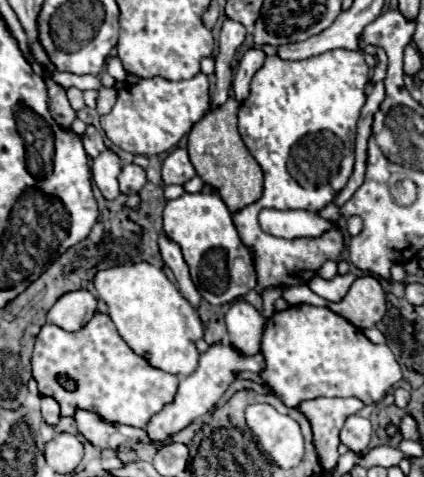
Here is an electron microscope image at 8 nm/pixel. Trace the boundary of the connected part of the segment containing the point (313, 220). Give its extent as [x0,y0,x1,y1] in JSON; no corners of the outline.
[260,211,328,239]

